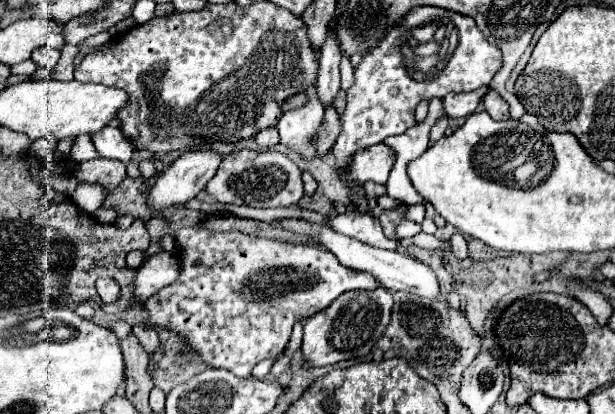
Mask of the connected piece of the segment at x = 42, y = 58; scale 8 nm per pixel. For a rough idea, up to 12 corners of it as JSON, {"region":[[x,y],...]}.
{"region":[[36,48],[32,62],[36,68],[52,70],[60,60],[56,48]]}

